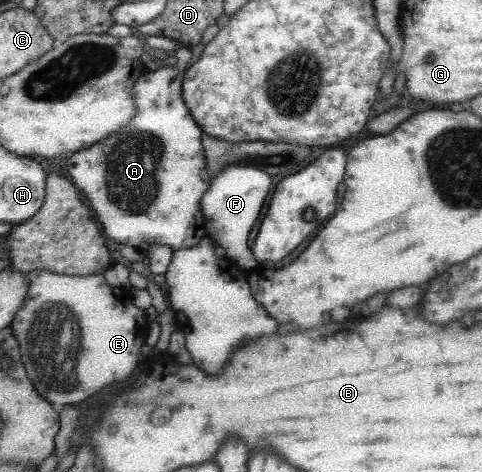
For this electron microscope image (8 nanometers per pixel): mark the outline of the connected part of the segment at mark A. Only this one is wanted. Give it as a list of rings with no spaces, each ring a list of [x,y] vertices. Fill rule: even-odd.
[[[162,67],[142,73],[134,84],[136,115],[119,132],[101,140],[89,149],[75,152],[67,159],[67,170],[73,181],[87,193],[99,221],[105,223],[105,235],[124,246],[145,251],[153,245],[169,246],[172,250],[187,249],[207,237],[200,201],[213,178],[205,164],[201,142],[203,131],[184,104],[181,85],[184,72]]]

